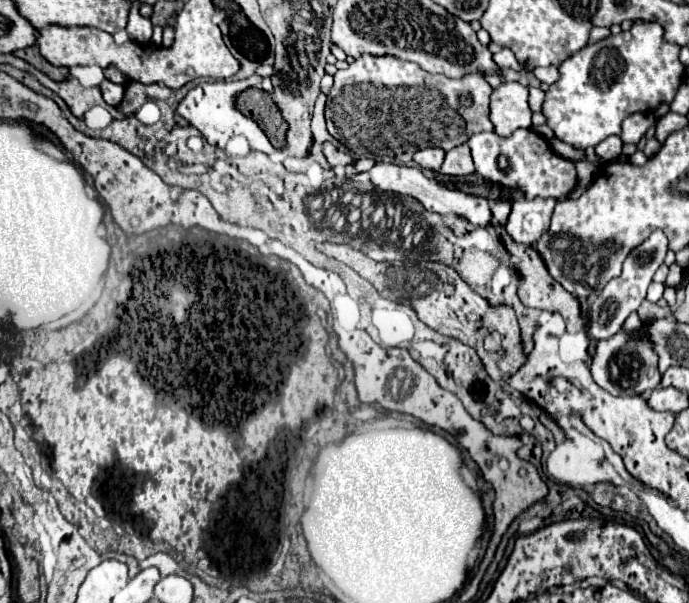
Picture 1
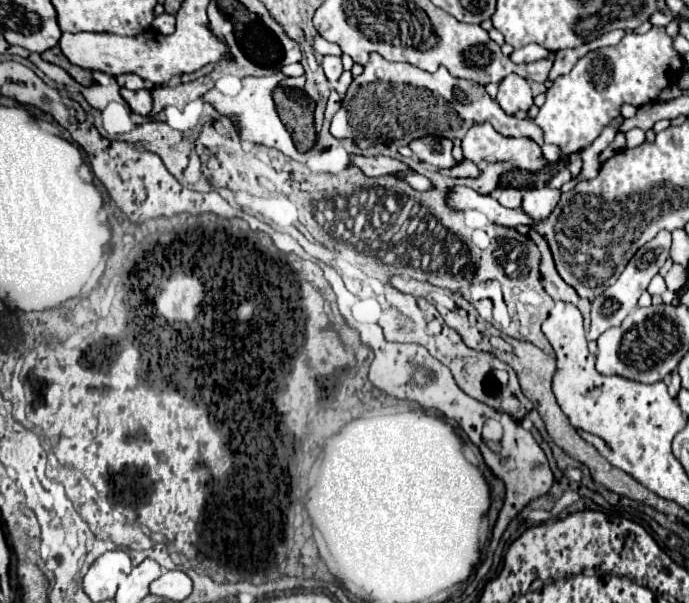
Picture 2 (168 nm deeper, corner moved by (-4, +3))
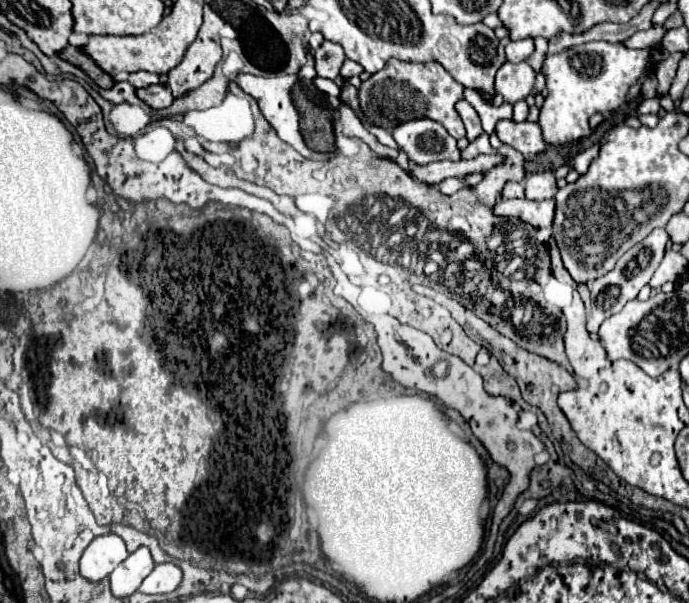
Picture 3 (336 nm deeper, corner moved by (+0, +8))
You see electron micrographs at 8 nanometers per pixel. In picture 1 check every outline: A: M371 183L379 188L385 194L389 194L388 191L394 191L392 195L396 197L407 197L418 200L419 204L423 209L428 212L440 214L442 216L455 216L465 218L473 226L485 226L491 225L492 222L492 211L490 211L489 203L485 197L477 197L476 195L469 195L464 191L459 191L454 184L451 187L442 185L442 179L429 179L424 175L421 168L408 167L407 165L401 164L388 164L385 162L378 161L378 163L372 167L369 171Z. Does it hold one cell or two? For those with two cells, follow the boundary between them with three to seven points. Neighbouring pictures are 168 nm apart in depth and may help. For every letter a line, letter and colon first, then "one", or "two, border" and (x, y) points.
A: one

